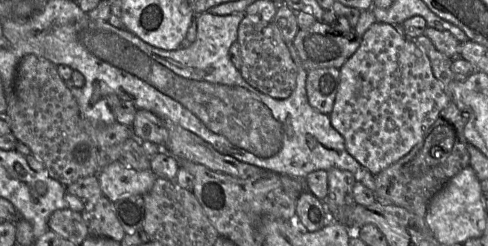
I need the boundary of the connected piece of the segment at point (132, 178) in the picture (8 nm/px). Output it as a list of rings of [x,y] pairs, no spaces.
[[[113,162],[100,169],[97,178],[103,196],[114,203],[123,194],[146,194],[153,187],[157,176],[151,169],[138,171],[120,162]]]

